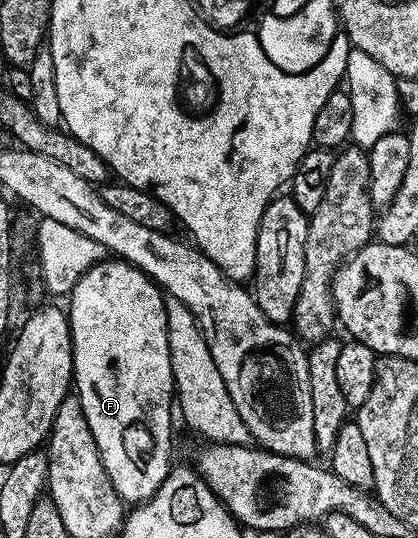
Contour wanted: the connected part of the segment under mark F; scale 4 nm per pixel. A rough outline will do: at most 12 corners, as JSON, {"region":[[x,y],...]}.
{"region":[[118,257],[66,304],[73,387],[105,473],[167,480],[165,295]]}

